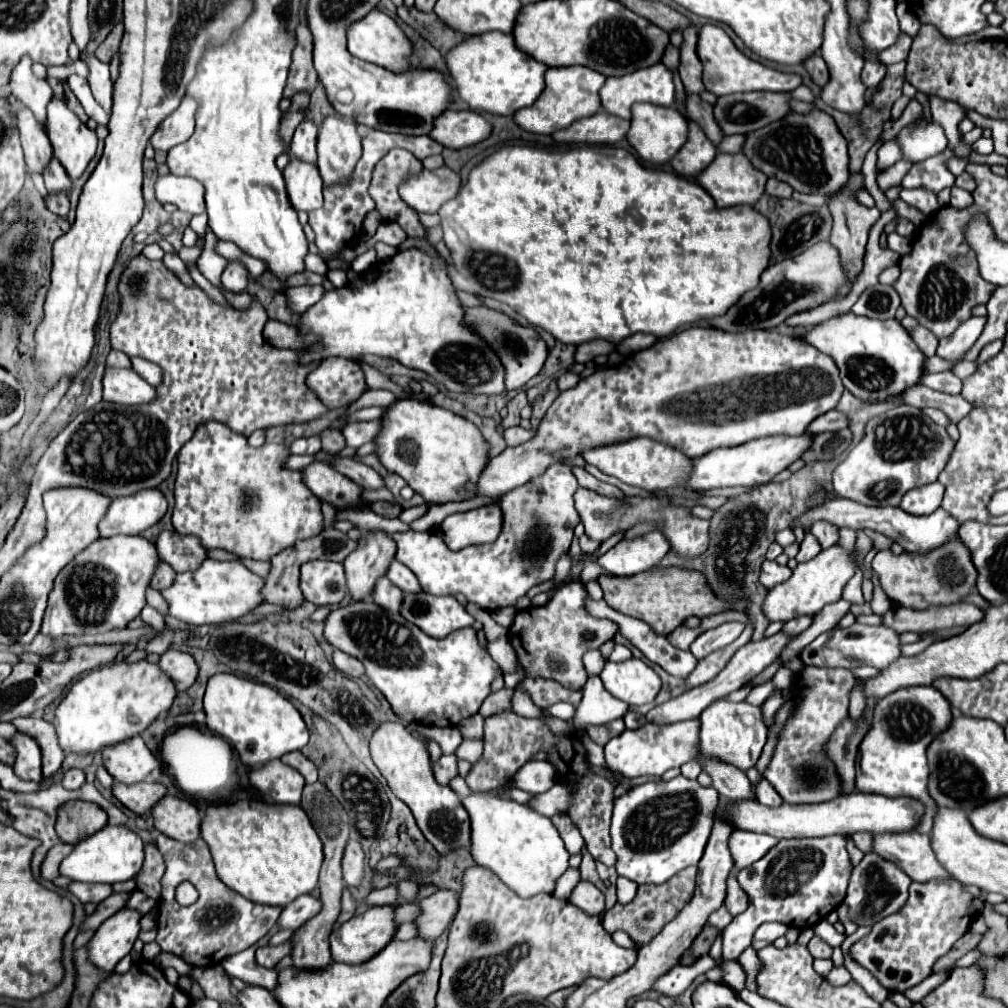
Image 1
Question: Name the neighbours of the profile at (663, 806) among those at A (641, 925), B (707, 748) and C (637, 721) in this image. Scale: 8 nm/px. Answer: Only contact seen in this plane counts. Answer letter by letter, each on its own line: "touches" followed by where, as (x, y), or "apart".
A: touches (669, 878)
B: apart
C: apart

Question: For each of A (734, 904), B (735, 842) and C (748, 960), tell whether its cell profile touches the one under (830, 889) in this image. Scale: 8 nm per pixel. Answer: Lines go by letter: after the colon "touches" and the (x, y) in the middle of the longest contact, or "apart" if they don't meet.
A: touches (744, 892)
B: touches (760, 857)
C: touches (742, 952)

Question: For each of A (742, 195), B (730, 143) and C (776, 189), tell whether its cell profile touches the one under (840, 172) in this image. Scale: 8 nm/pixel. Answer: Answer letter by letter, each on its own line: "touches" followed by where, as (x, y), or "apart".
A: touches (753, 166)
B: touches (742, 143)
C: touches (782, 181)

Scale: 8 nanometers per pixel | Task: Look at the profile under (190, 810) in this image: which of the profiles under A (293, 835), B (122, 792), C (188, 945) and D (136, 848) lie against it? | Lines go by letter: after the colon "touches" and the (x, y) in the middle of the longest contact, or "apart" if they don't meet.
A: touches (200, 824)
B: touches (156, 803)
C: touches (174, 838)
D: apart

